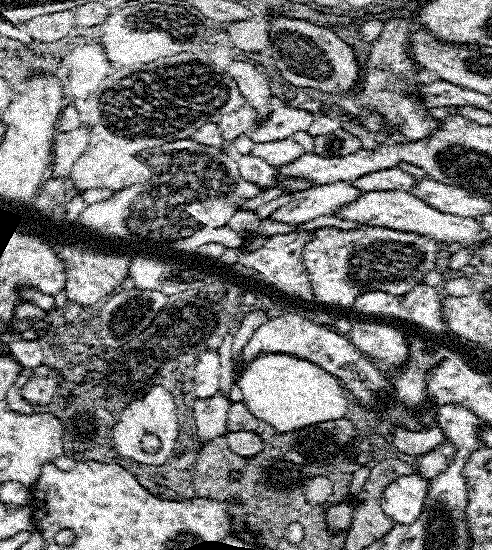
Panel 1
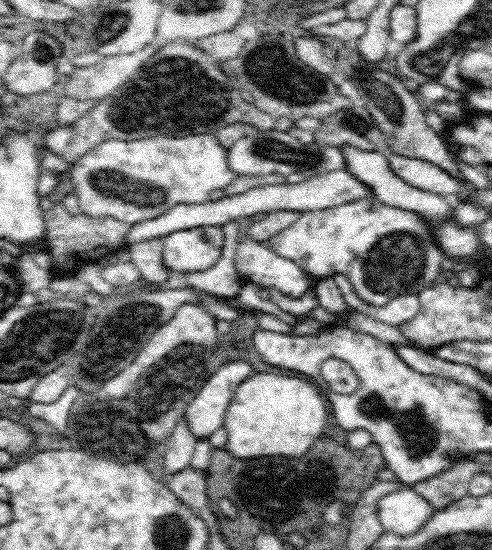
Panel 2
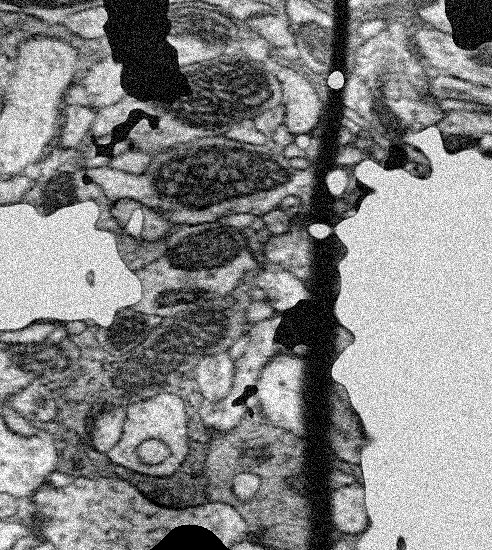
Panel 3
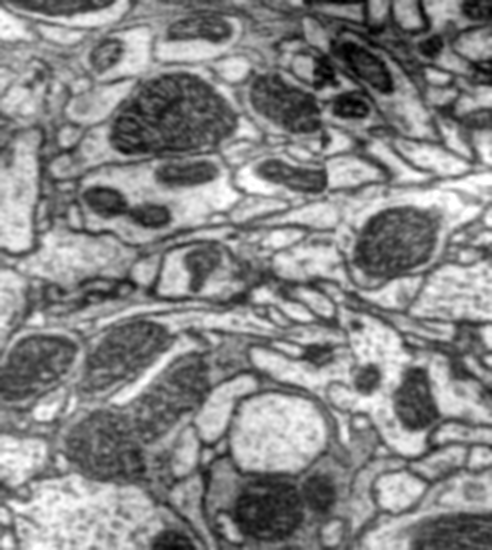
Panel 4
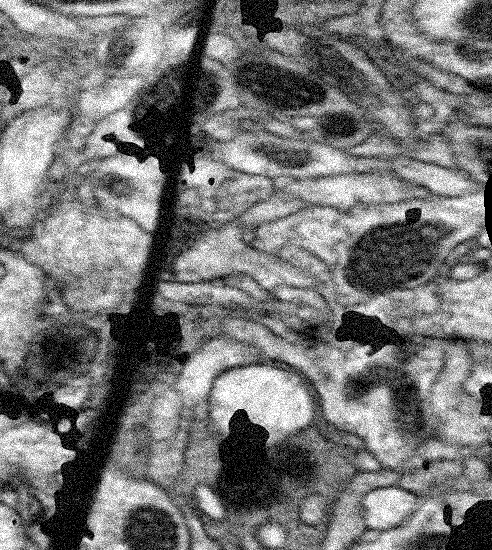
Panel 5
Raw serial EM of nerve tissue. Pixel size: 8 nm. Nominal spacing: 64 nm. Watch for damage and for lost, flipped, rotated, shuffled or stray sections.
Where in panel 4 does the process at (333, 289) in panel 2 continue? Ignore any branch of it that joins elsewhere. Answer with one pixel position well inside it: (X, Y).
(322, 306)

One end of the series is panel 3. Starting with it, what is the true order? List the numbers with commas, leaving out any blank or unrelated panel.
3, 1, 5, 4, 2

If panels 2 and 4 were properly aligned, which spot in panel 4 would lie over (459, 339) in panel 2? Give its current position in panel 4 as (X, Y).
(457, 319)

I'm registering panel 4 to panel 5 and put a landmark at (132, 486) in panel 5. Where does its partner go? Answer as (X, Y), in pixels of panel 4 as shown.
(158, 514)

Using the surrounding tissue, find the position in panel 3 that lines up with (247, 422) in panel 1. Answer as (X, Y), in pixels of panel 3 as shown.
(263, 431)

